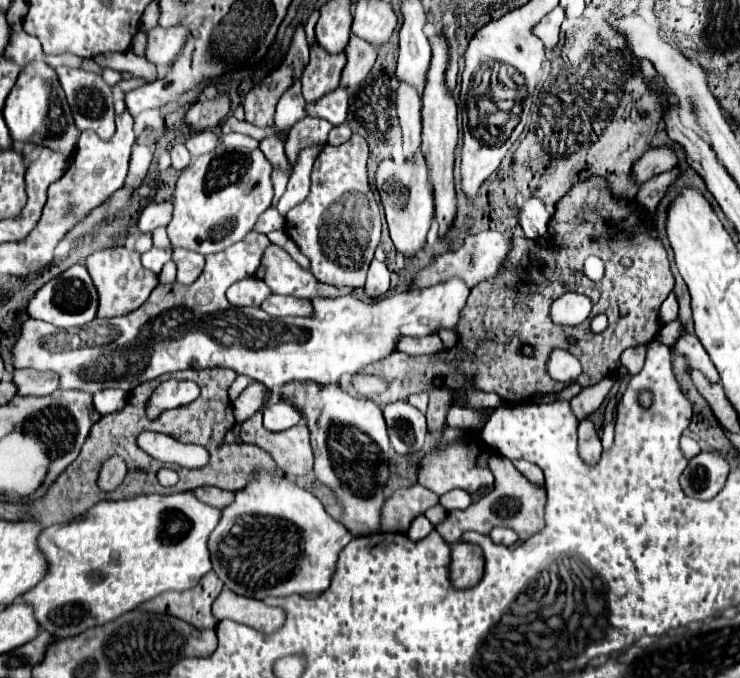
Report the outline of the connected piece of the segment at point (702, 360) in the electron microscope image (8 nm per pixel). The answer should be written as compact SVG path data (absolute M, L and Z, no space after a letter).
M690 332L690 334L682 334L682 336L678 338L678 342L674 344L672 350L674 350L676 356L680 356L680 358L686 360L686 364L688 364L690 370L702 372L712 384L718 384L718 382L720 382L718 372L716 372L716 368L712 366L710 358L708 358L704 346L700 344L700 340L696 338L696 334L692 334L692 332Z

